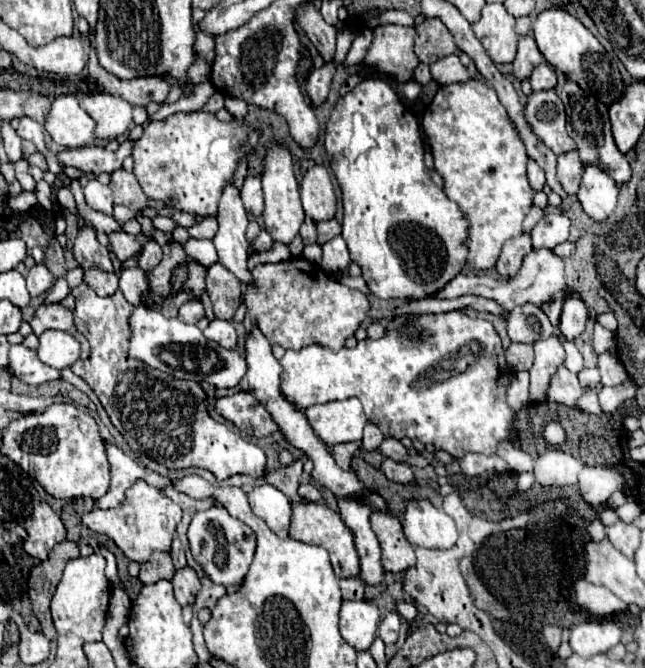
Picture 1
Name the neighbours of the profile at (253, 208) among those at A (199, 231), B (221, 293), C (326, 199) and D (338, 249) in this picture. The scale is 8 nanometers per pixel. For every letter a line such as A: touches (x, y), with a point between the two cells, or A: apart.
A: apart
B: apart
C: apart
D: apart

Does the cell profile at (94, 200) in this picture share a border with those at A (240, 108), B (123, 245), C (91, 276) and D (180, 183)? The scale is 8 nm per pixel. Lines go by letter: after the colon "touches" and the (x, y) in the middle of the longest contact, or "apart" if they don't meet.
A: apart
B: apart
C: apart
D: apart

